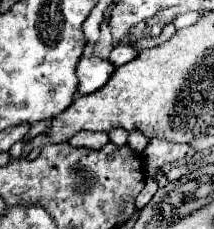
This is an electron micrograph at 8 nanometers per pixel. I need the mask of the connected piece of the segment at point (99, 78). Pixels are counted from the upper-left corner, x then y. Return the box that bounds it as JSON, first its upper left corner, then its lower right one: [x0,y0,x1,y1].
[77,56,115,94]

